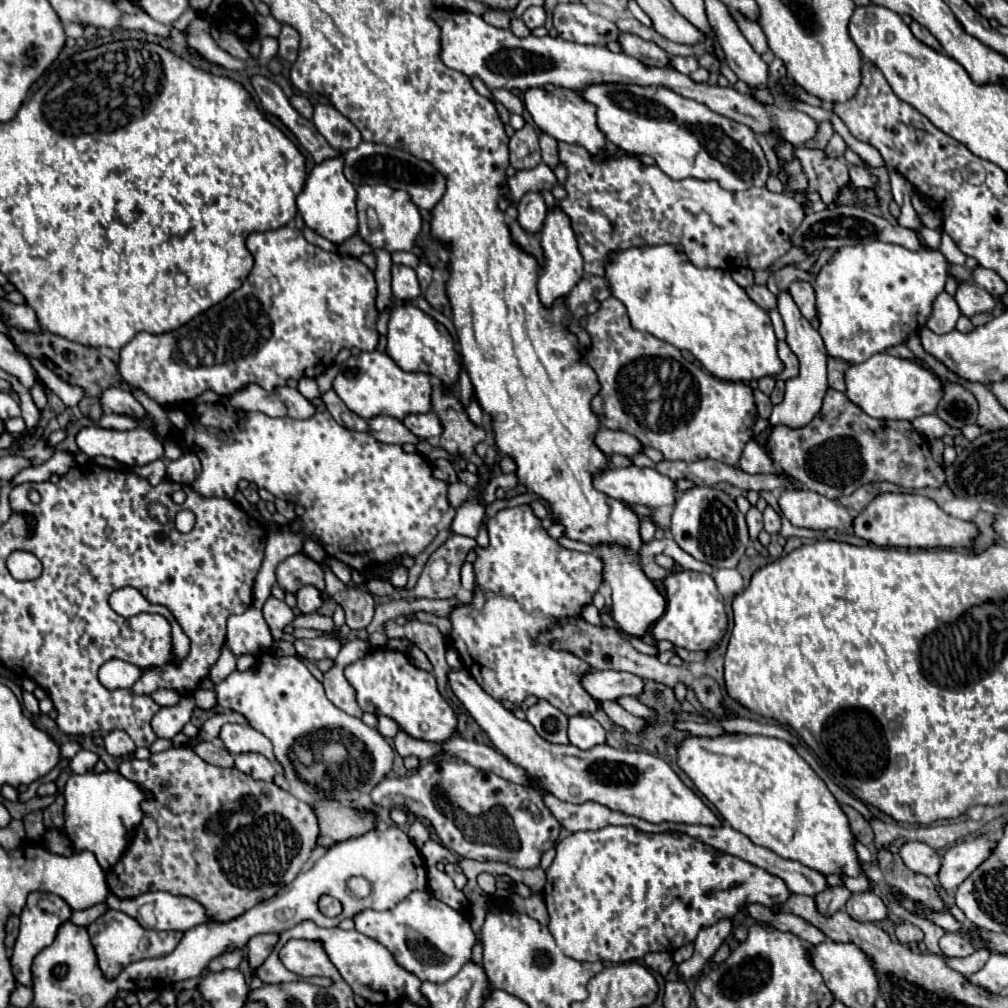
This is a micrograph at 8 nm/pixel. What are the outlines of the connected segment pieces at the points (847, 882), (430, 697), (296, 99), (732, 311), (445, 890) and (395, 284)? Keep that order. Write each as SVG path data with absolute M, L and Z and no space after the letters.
M860 872L860 874L854 876L854 878L850 878L850 876L846 876L846 874L840 874L840 880L842 880L842 884L844 884L850 892L868 892L868 890L870 890L870 880L868 880L868 876L866 876L864 872Z
M386 646L374 648L358 662L346 666L344 676L356 690L358 704L364 712L396 720L398 726L406 730L406 734L410 734L412 738L426 742L442 742L454 734L458 724L456 714L440 696L434 676L430 672L416 668L404 652L390 650Z
M292 96L290 98L290 104L296 108L296 112L300 112L304 118L312 120L312 114L314 114L314 108L310 104L310 100L306 96Z
M632 246L610 252L606 262L608 288L628 312L638 332L648 332L680 350L694 354L716 378L750 382L782 372L776 354L776 336L768 312L746 298L734 278L724 270L696 268L680 246Z
M436 866L428 868L428 888L434 892L434 896L438 900L442 900L444 904L448 904L454 910L462 910L468 912L468 900L466 896L454 888L452 878L446 872L440 872Z
M398 264L392 266L392 294L398 302L416 300L418 296L422 296L418 276L412 268L398 266Z

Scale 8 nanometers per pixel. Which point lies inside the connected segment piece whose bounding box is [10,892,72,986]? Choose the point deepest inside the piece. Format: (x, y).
(44, 913)

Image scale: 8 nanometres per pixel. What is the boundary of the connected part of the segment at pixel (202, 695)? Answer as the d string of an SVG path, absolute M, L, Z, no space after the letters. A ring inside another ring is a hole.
M196 690L194 700L196 700L196 706L202 710L212 710L216 706L216 696L212 690Z

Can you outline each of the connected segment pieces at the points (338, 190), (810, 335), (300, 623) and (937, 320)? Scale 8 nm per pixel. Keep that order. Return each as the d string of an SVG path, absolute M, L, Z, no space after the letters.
M342 156L340 158L334 158L334 160L324 160L322 164L316 164L314 170L310 172L306 184L304 184L304 190L296 198L298 214L302 216L304 224L310 230L318 232L320 236L328 238L334 244L344 242L358 228L356 188L346 180L346 176L342 172L342 166L344 166Z
M782 292L778 296L778 312L784 320L784 328L786 328L786 344L790 346L790 350L796 354L798 362L800 362L800 374L796 378L786 380L786 394L784 400L772 408L770 414L770 424L778 426L790 426L790 428L800 428L806 426L822 408L822 400L826 396L828 390L828 376L826 376L826 362L828 362L828 354L826 354L826 346L822 342L822 336L818 334L816 328L812 328L812 324L800 314L798 306L794 304L794 300L790 298L788 292Z
M316 612L312 614L300 614L292 622L294 628L314 628L314 630L330 630L332 628L332 618L320 616Z
M942 292L936 300L934 300L934 314L932 318L928 320L928 328L934 330L936 334L944 334L944 332L950 332L954 330L956 326L956 320L960 316L960 310L958 310L958 304L954 302L954 298L946 292Z

